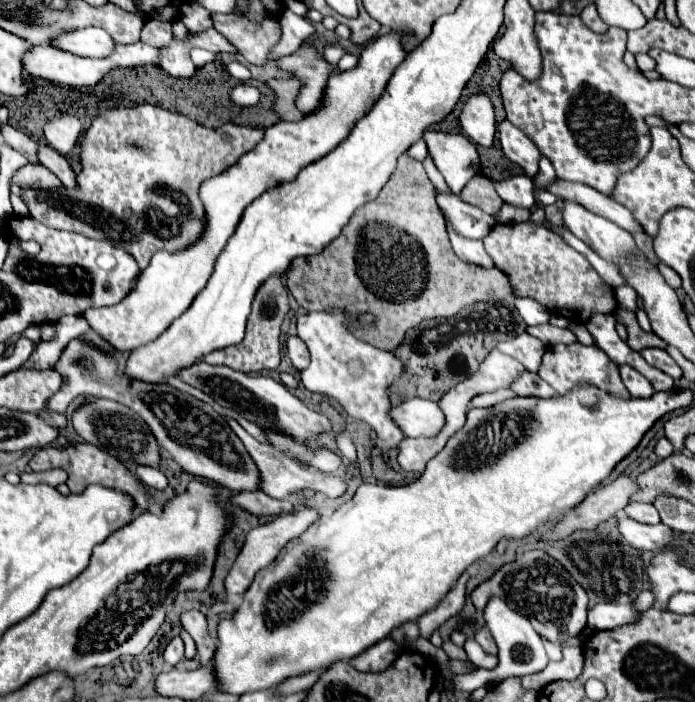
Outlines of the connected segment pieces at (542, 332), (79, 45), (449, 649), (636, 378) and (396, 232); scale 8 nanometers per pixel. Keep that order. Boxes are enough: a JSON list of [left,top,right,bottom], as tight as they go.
[[528,324,576,344],[50,28,114,58],[442,642,468,662],[620,364,654,398],[286,154,512,350]]

